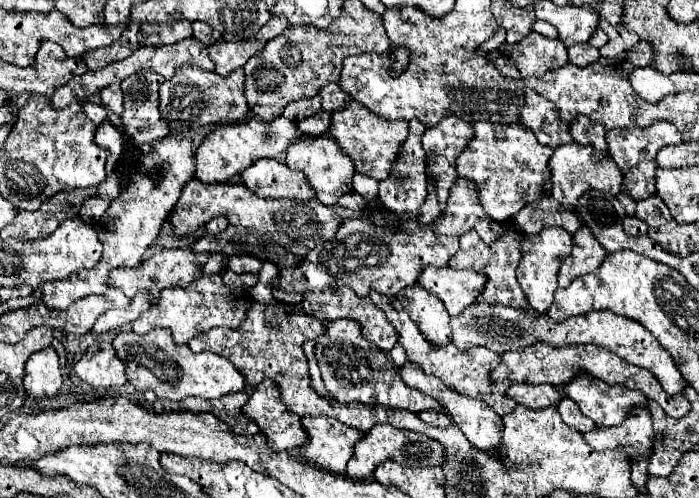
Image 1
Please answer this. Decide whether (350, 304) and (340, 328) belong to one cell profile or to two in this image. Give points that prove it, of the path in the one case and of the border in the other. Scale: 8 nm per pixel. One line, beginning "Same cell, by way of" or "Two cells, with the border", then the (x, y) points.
Two cells, with the border (324, 322), (335, 321), (338, 318), (357, 321), (361, 326), (363, 337), (367, 341), (373, 343), (379, 351), (390, 353)

